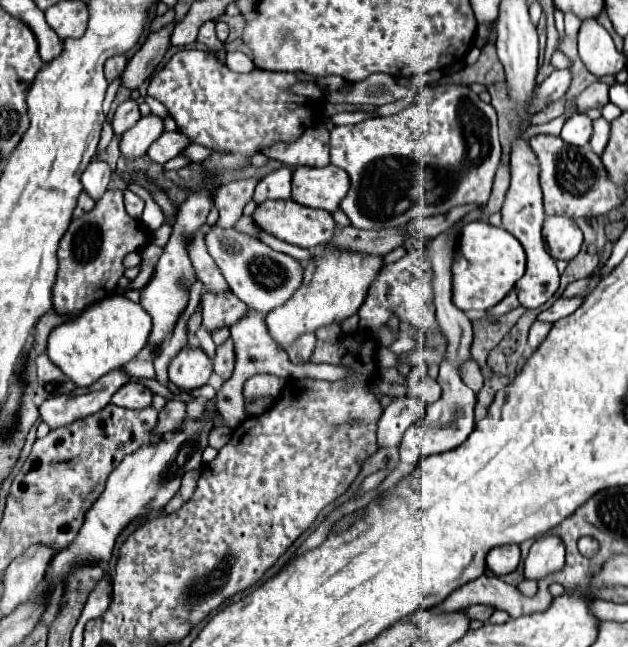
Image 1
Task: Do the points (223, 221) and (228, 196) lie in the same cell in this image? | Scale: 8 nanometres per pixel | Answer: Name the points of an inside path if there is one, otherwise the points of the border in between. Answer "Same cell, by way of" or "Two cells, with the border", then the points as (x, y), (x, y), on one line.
Same cell, by way of (232, 209)

